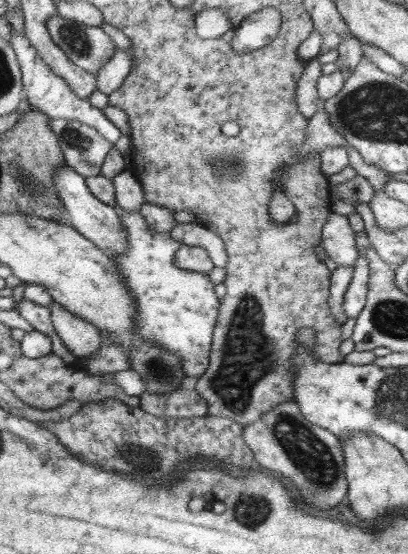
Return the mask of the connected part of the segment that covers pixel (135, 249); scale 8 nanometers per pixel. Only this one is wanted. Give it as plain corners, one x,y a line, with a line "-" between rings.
119,211
128,233
128,249
111,254
111,257
136,299
134,332
179,356
186,377
202,376
210,362
212,335
220,305
215,285
207,272
189,271
174,264
175,252
182,243
172,239
168,232
149,229
139,211

